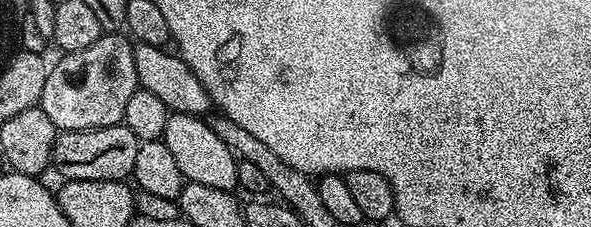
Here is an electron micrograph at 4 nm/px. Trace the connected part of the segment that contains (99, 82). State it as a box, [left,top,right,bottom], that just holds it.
[40,34,138,132]

